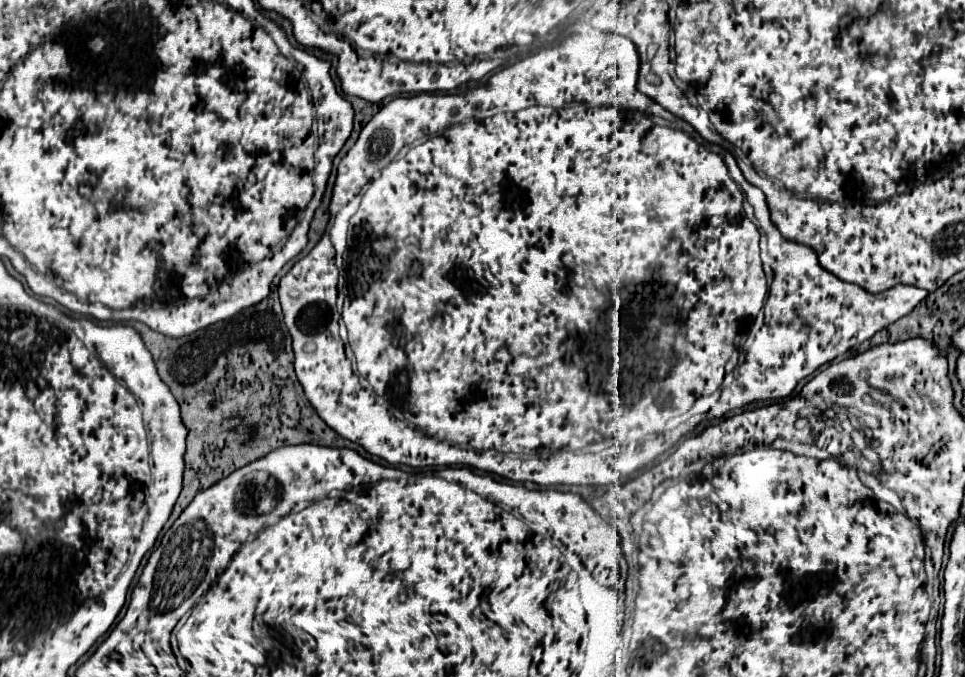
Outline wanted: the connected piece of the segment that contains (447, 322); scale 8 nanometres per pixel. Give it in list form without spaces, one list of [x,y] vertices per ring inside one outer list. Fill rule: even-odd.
[[[602,31],[572,33],[560,45],[542,49],[536,55],[530,55],[530,57],[494,73],[488,81],[490,83],[534,81],[534,83],[530,83],[530,93],[532,93],[532,85],[544,83],[544,87],[552,85],[552,99],[564,97],[564,101],[566,101],[568,99],[566,95],[574,95],[576,103],[568,103],[566,107],[560,103],[558,105],[554,105],[554,103],[530,105],[532,97],[524,97],[522,93],[520,95],[518,93],[494,95],[488,91],[484,97],[486,101],[482,101],[482,85],[480,85],[480,87],[468,87],[462,93],[450,93],[450,95],[422,93],[422,95],[414,95],[414,97],[392,99],[360,131],[358,141],[342,157],[342,161],[338,165],[338,177],[336,177],[334,195],[332,195],[332,203],[330,203],[330,213],[332,213],[332,217],[336,215],[329,231],[334,247],[328,237],[322,237],[318,241],[318,245],[306,257],[302,257],[288,271],[288,275],[284,275],[280,279],[280,285],[278,285],[284,321],[290,331],[292,349],[296,355],[296,359],[294,359],[296,377],[298,377],[300,385],[304,387],[306,399],[312,403],[316,413],[320,413],[320,417],[340,437],[362,445],[370,455],[380,457],[380,459],[388,461],[390,465],[408,465],[408,467],[468,465],[474,469],[496,473],[514,483],[536,483],[540,487],[620,483],[622,477],[628,477],[630,473],[634,473],[638,469],[642,471],[641,473],[647,473],[646,469],[640,469],[640,467],[654,461],[664,451],[668,451],[682,435],[686,435],[702,419],[722,417],[724,413],[728,413],[732,409],[740,409],[742,405],[752,403],[752,401],[788,397],[802,379],[812,375],[822,365],[834,361],[836,357],[842,357],[846,351],[850,351],[852,347],[870,339],[880,329],[886,329],[900,317],[908,315],[928,295],[928,291],[924,291],[920,287],[902,284],[896,285],[894,289],[888,289],[884,293],[872,295],[872,293],[860,289],[858,285],[840,281],[832,273],[822,269],[814,249],[788,241],[780,233],[764,229],[766,237],[768,237],[768,253],[776,261],[774,263],[774,281],[768,289],[766,275],[764,275],[762,261],[760,261],[760,247],[758,247],[760,233],[758,233],[756,225],[744,217],[744,195],[740,193],[740,189],[732,181],[732,177],[728,177],[728,169],[726,169],[722,157],[718,153],[710,151],[708,147],[704,147],[694,137],[688,137],[688,133],[680,133],[680,129],[672,129],[672,127],[656,123],[652,117],[640,117],[640,113],[626,111],[626,109],[646,111],[650,107],[648,97],[644,97],[636,89],[638,63],[640,61],[638,61],[636,47],[632,45],[630,39],[626,39],[622,35],[602,33]],[[370,181],[372,181],[372,185],[364,193],[362,203],[353,215],[348,205],[346,207],[344,205],[348,203],[348,199],[354,199],[358,195],[358,191],[362,189],[364,183],[370,183]],[[572,209],[584,211],[584,213],[576,213],[576,217],[572,217]],[[590,213],[592,215],[602,213],[604,219],[608,213],[608,215],[614,215],[614,219],[632,223],[630,233],[616,233],[616,227],[622,227],[622,223],[604,223],[602,225],[604,233],[592,233],[592,221],[590,219],[584,221],[584,217],[588,217]],[[350,227],[352,227],[352,233],[364,233],[364,237],[368,237],[368,239],[356,239],[358,241],[358,265],[356,265],[356,269],[350,269],[348,303],[344,303],[342,312],[342,321],[348,329],[348,343],[350,343],[350,345],[346,345],[338,335],[340,315],[336,309],[336,302],[339,271],[345,273],[344,254]],[[762,307],[764,307],[764,325],[756,333],[756,339],[750,345],[744,361],[738,363],[740,355],[736,355],[736,351],[738,353],[742,351],[742,347],[748,339],[752,321],[756,319],[756,315],[760,313]],[[346,353],[356,353],[358,371],[372,385],[372,389],[360,385],[358,377],[350,367]],[[728,367],[734,373],[734,381],[722,389],[714,407],[706,415],[692,415],[686,423],[668,431],[666,425],[670,419],[690,411],[690,407],[702,395],[708,395],[708,393],[712,395],[714,391],[720,389],[722,377],[726,375],[724,369],[728,369]],[[402,397],[404,397],[404,405],[408,405],[408,421],[400,415],[394,415],[394,413],[398,413],[398,401]],[[586,431],[592,431],[594,437],[588,439]]]

